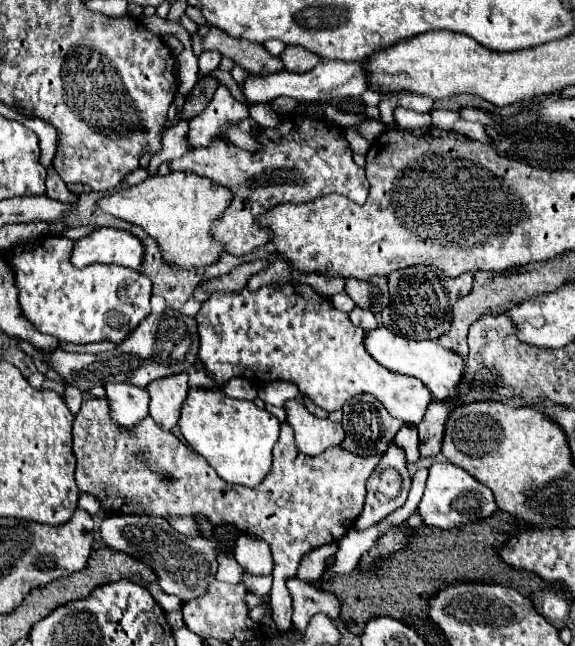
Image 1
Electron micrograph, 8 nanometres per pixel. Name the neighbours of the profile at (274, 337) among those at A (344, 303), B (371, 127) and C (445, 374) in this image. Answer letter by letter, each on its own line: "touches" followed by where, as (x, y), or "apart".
A: touches (336, 307)
B: apart
C: touches (388, 368)

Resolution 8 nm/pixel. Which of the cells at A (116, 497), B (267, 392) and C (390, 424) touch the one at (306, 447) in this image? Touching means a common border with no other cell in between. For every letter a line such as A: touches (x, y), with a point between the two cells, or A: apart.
A: touches (302, 452)
B: touches (289, 399)
C: touches (344, 433)

